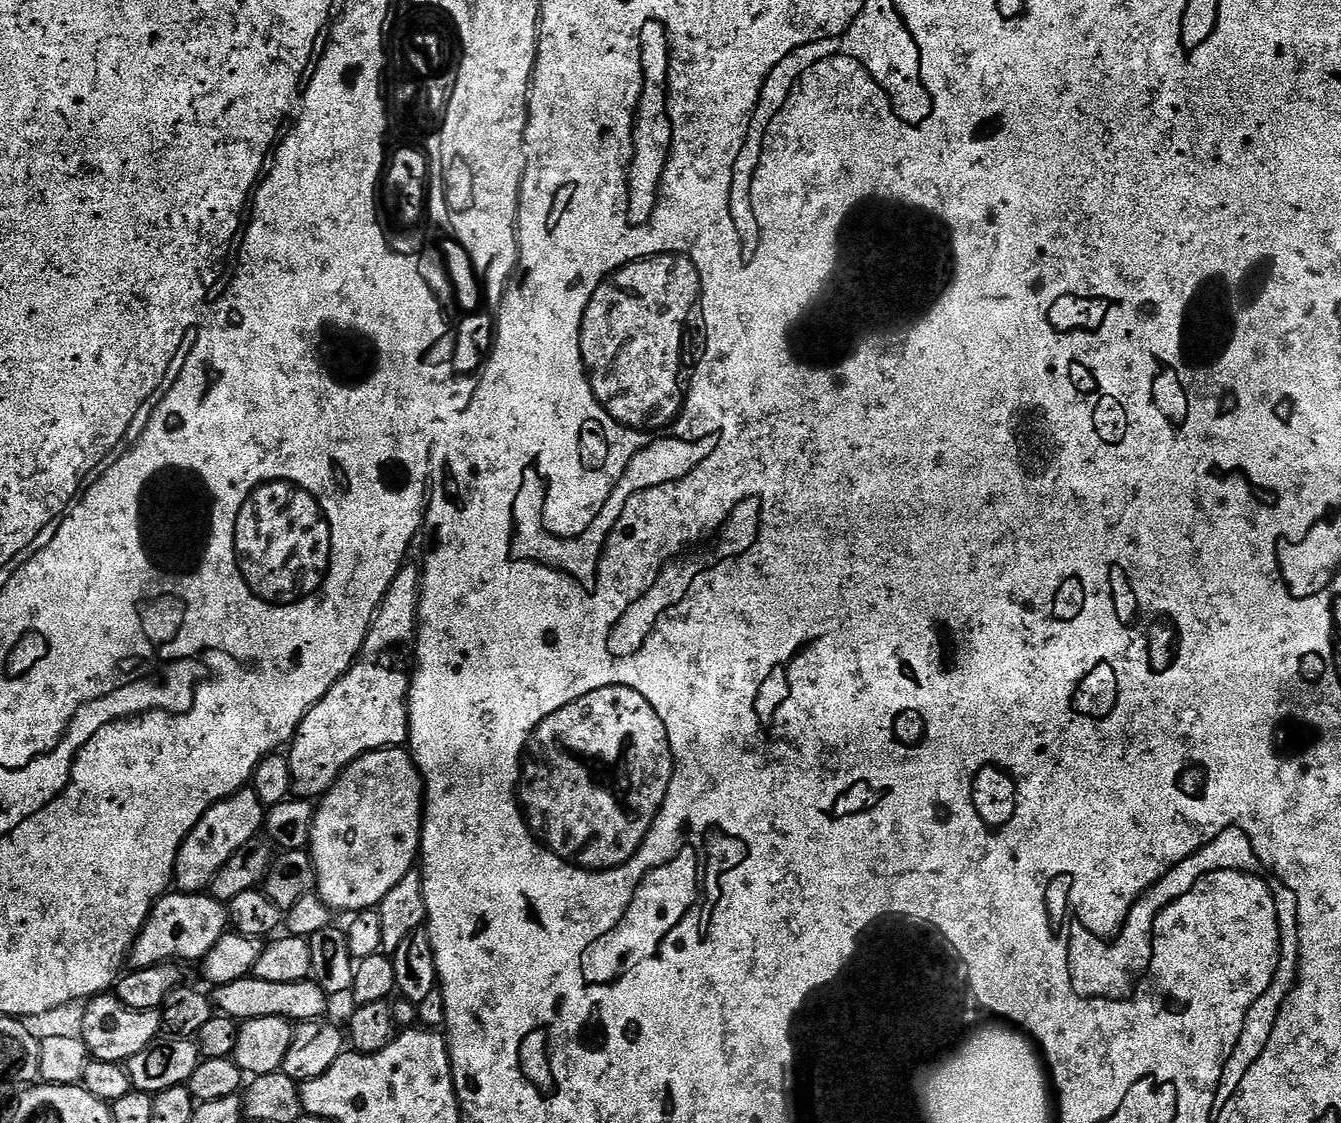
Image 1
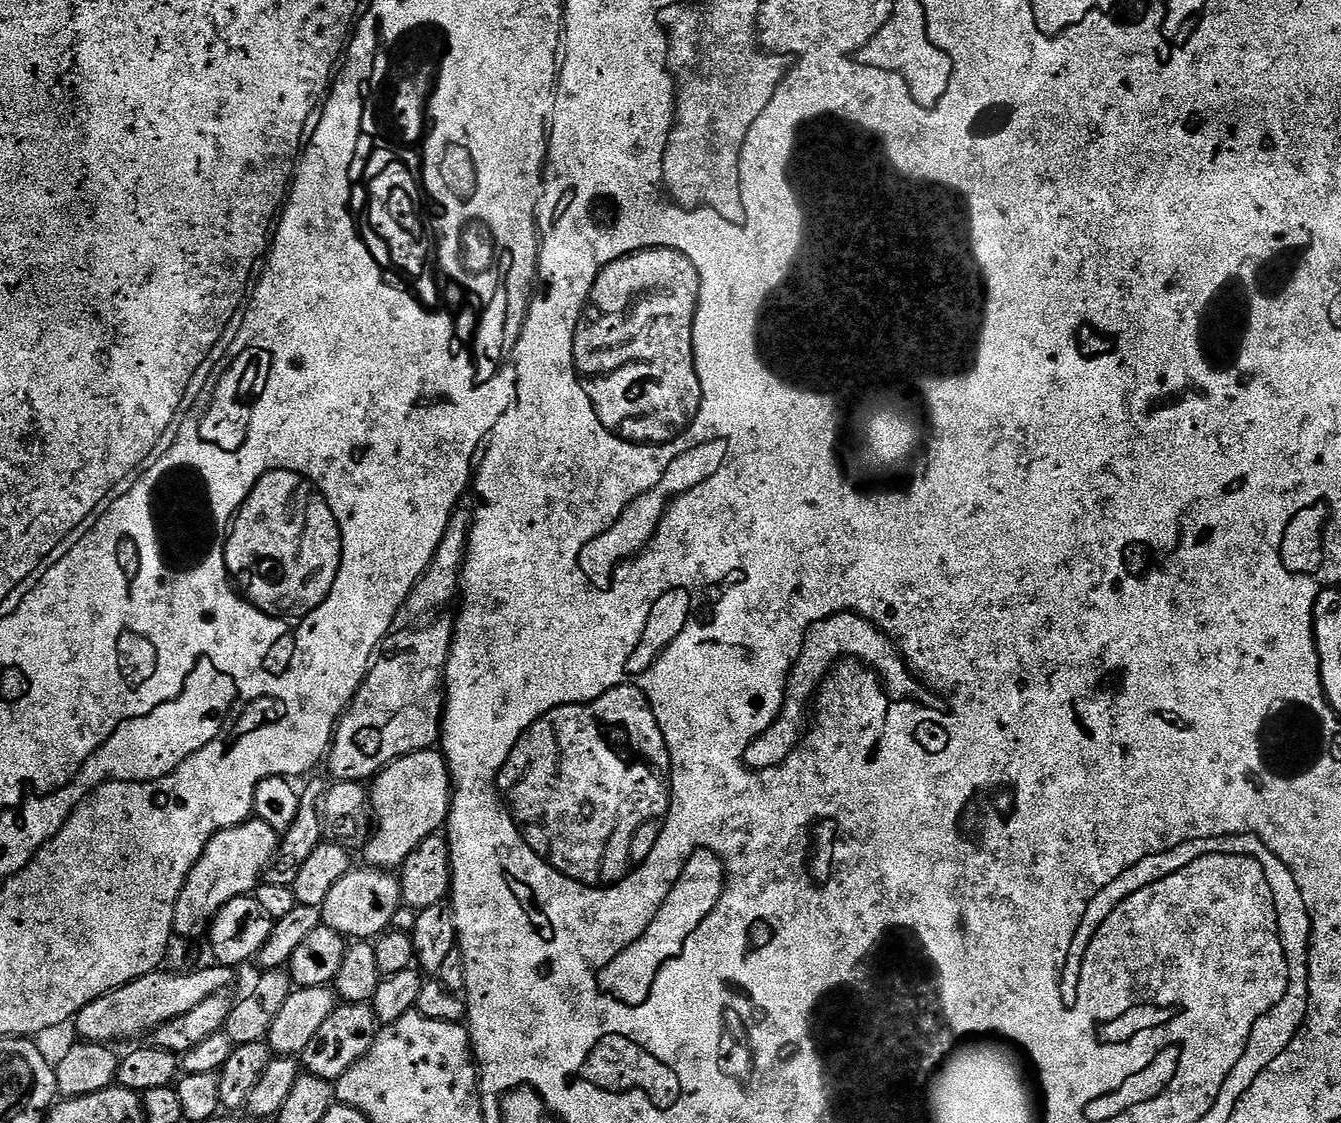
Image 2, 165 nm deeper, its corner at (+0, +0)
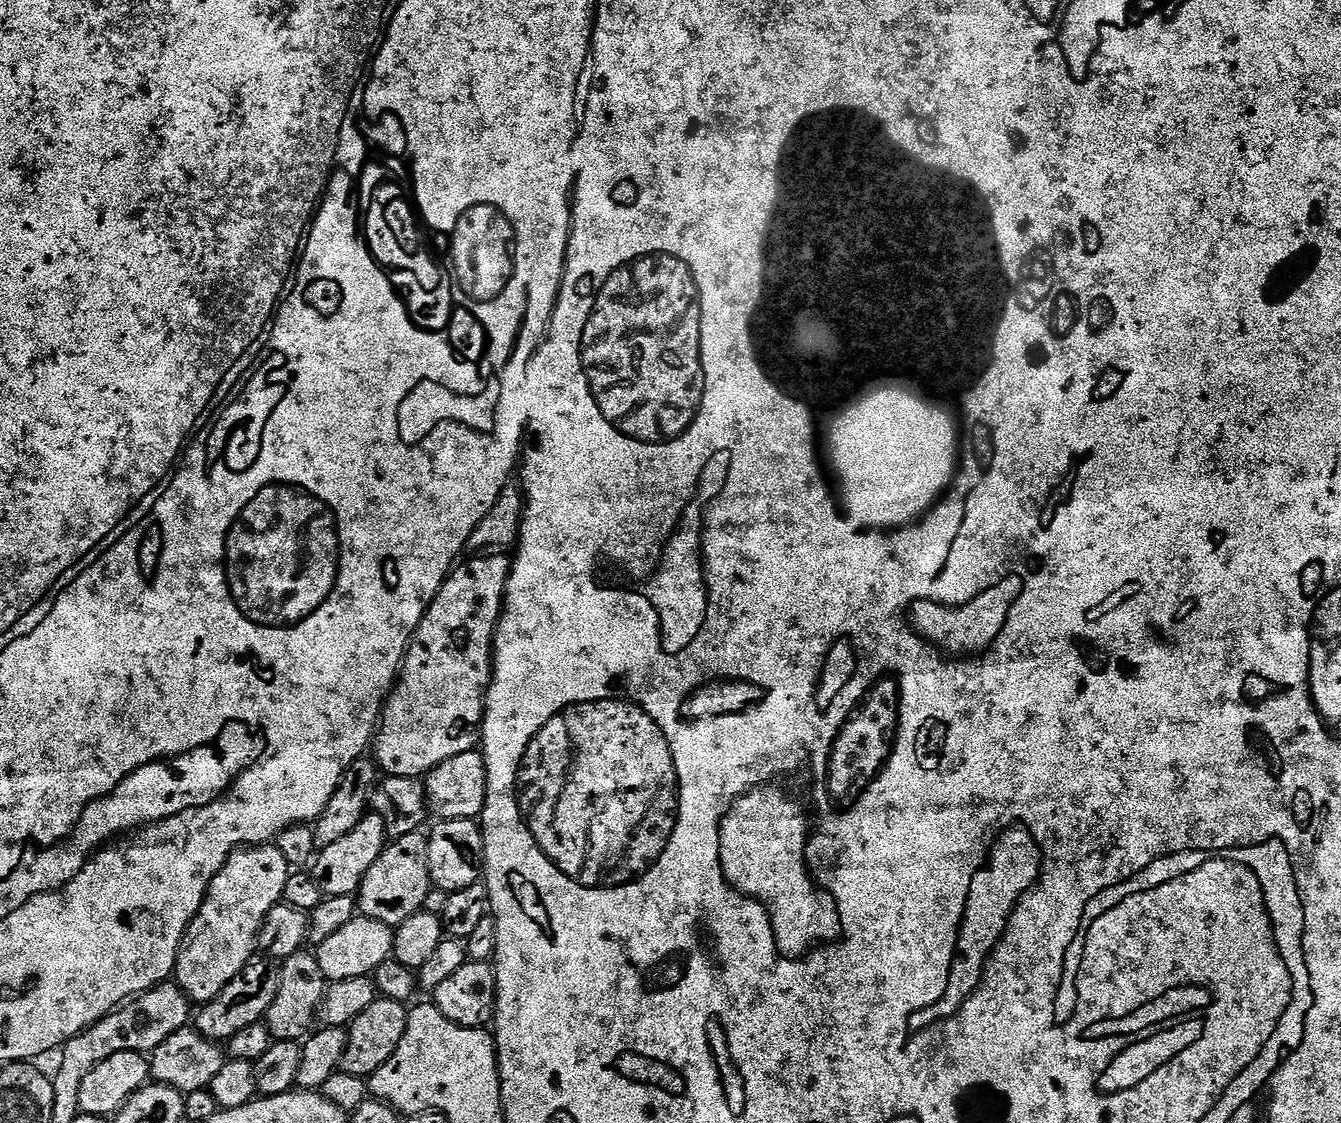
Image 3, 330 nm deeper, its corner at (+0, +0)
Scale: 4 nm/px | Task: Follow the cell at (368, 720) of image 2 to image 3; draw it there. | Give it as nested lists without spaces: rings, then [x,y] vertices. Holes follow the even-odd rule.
[[[476,554],[449,572],[440,593],[428,604],[424,617],[408,649],[398,679],[392,685],[374,737],[376,767],[384,776],[423,778],[442,762],[473,751],[478,744],[482,701],[490,679],[492,636],[504,602],[504,581],[508,579],[509,557],[502,554]]]

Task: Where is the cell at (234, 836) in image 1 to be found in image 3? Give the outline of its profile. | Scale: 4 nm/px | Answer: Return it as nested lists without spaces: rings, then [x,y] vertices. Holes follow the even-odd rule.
[[[245,846],[233,852],[226,866],[218,870],[176,951],[174,980],[193,1005],[210,1003],[247,964],[253,963],[260,927],[272,907],[283,901],[288,875],[290,865],[275,846]]]

